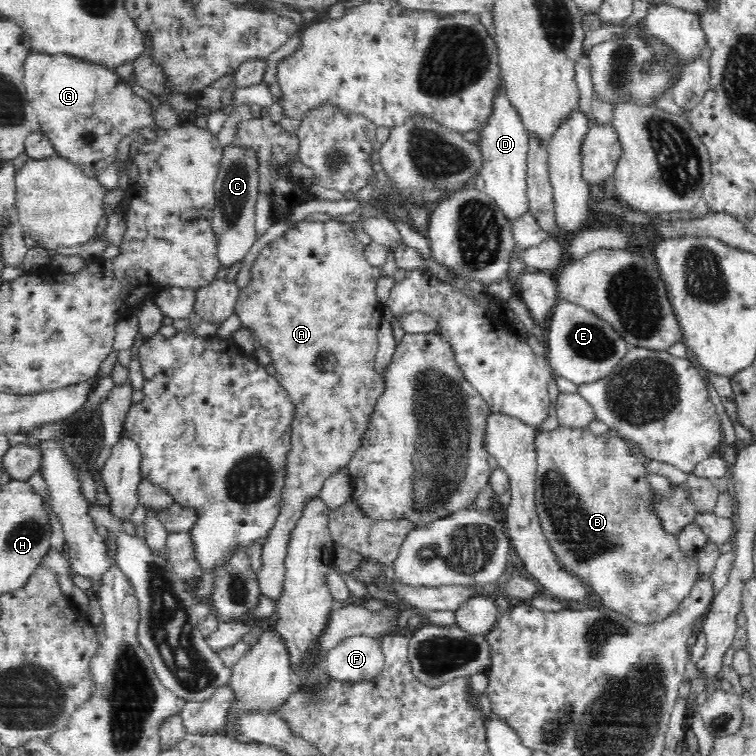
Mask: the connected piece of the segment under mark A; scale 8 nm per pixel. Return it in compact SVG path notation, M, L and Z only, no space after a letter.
M302 220L282 236L261 249L252 264L252 282L241 288L235 313L241 325L251 330L260 346L270 352L276 368L274 376L286 389L296 407L292 423L292 450L288 456L287 476L282 492L281 510L274 528L269 531L262 552L257 585L261 596L278 603L285 580L287 546L292 529L300 520L306 504L317 498L322 483L349 463L366 430L367 414L383 389L383 377L375 369L379 347L377 339L383 306L376 295L380 267L372 266L364 256L364 246L348 224L329 220Z

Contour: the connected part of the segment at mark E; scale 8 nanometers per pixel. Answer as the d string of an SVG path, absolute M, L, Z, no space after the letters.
M558 299L545 325L549 349L547 360L552 372L572 381L574 384L588 384L609 375L622 362L628 344L606 322L593 312L563 299Z

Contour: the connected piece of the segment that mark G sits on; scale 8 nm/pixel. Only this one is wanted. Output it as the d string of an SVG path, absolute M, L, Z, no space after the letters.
M31 52L23 64L27 100L36 111L40 130L52 141L56 156L67 159L84 175L95 178L105 170L116 154L116 142L124 136L124 130L150 126L153 119L153 106L134 93L129 81L119 80L118 75L109 68L76 59L70 55L48 55Z

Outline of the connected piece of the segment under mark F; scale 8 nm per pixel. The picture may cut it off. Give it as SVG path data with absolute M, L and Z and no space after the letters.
M350 636L326 652L326 670L332 680L360 683L379 676L384 666L380 638Z

